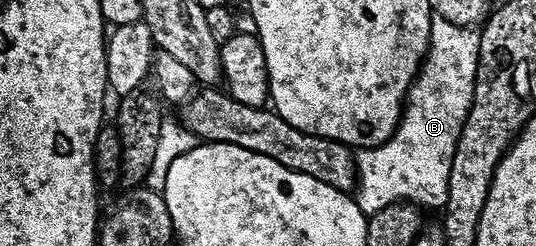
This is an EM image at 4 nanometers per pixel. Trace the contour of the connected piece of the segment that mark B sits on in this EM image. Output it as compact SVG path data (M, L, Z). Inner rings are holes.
M433 16L430 23L428 52L424 54L416 80L408 88L408 95L396 132L390 135L390 139L386 139L386 143L375 145L373 149L359 150L355 154L357 183L354 200L364 214L371 215L382 211L382 207L401 203L411 203L417 207L429 205L436 211L443 210L448 201L450 163L454 159L454 151L458 147L458 139L466 123L466 115L472 106L479 50L480 35L475 28L455 25L446 19Z

